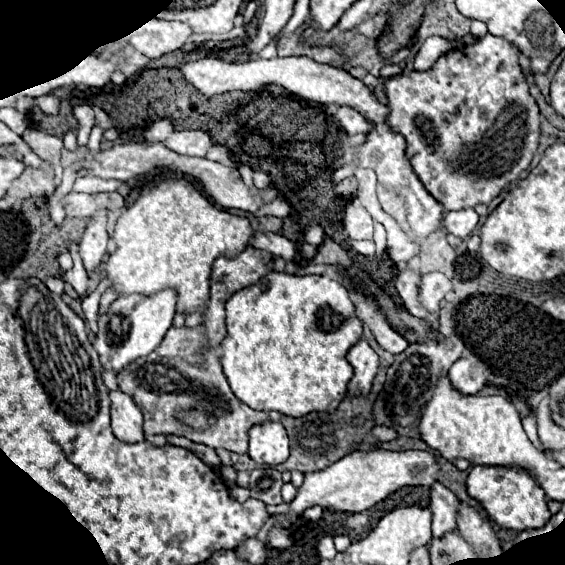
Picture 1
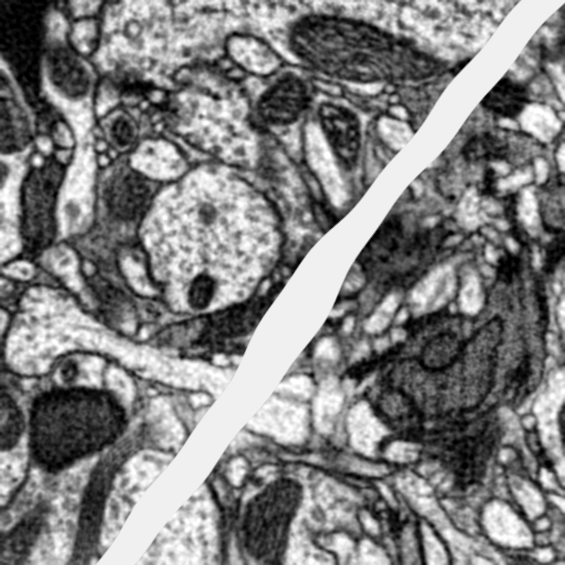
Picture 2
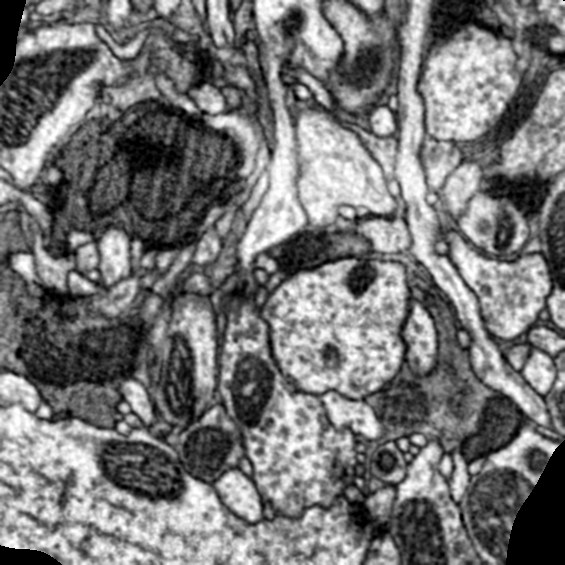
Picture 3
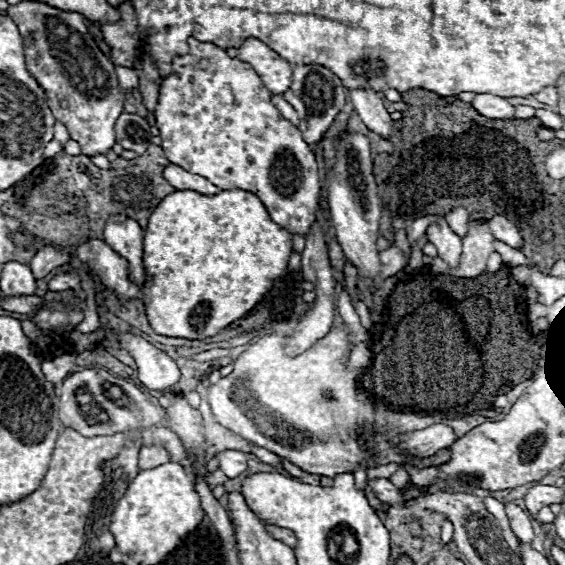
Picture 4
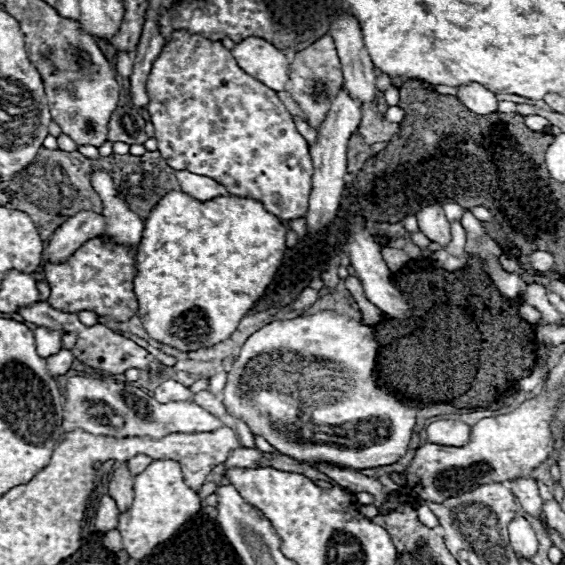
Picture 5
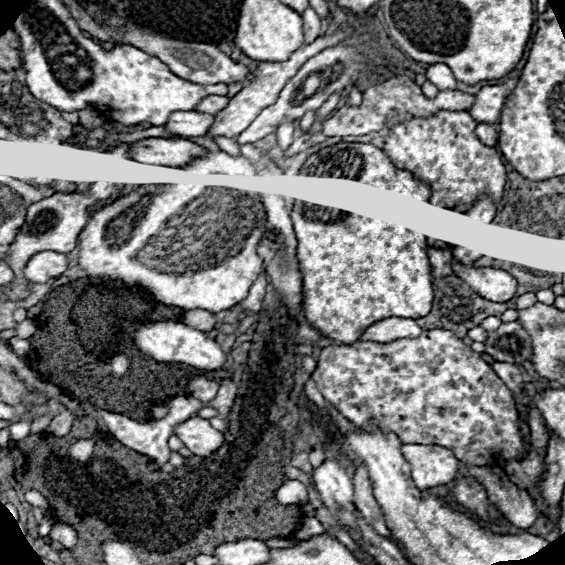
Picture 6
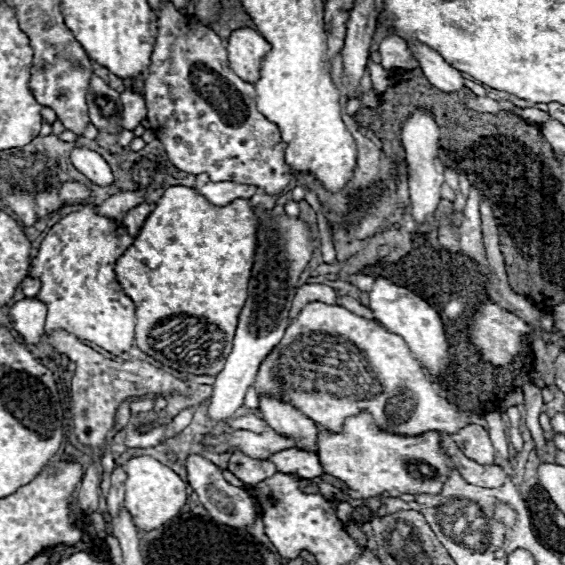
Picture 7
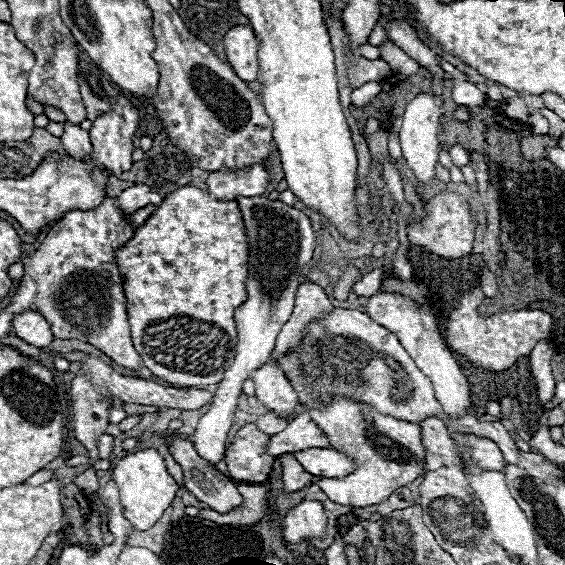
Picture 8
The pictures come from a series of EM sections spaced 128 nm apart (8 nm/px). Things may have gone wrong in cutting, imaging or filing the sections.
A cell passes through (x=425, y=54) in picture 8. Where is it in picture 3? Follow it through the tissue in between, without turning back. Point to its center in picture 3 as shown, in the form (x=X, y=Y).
(x=9, y=384)

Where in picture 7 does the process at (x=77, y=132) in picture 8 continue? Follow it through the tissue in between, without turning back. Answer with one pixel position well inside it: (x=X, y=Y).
(x=93, y=166)

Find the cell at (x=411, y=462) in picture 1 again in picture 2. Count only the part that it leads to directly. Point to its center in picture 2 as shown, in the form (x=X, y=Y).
(x=65, y=81)

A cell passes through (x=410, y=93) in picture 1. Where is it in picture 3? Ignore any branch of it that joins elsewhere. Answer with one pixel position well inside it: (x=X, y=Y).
(x=359, y=79)

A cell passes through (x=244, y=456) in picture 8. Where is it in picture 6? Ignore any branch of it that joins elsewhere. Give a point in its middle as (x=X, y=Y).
(x=213, y=104)

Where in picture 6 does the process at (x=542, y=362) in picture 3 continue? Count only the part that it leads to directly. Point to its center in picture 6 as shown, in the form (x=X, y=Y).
(x=487, y=108)

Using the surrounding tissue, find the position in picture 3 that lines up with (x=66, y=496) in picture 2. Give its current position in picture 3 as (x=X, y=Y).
(x=541, y=125)

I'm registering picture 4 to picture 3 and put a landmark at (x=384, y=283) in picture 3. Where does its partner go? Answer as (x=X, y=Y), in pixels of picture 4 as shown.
(x=184, y=309)

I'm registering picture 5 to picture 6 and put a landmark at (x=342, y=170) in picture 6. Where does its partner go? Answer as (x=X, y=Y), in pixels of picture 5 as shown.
(x=179, y=332)

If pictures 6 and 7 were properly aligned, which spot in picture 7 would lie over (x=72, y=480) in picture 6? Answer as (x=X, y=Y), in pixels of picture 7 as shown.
(x=559, y=246)

